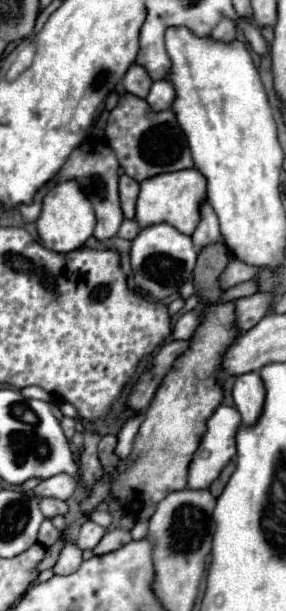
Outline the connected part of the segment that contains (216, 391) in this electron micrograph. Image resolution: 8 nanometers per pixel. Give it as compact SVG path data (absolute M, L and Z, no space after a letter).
M224 242L212 244L204 248L198 256L196 270L194 270L194 282L196 282L196 292L202 296L206 308L206 318L198 326L196 334L192 336L192 348L188 348L188 356L176 364L176 372L172 376L164 378L164 384L158 388L144 424L140 428L140 436L136 436L136 448L130 456L128 466L120 466L116 456L114 456L114 446L116 440L114 436L104 436L100 440L98 452L100 452L100 462L106 470L112 468L122 468L118 478L114 480L112 494L122 498L128 498L128 490L136 490L140 494L140 510L138 518L148 520L152 512L156 510L156 504L172 490L182 490L186 488L186 472L188 464L192 460L192 454L198 448L198 442L204 434L206 420L212 416L212 412L220 406L222 402L222 388L212 388L212 368L216 368L216 360L220 360L220 352L236 340L238 332L234 328L234 308L232 304L216 304L218 298L222 296L222 290L218 288L218 276L226 268L230 260L230 250L226 248Z

